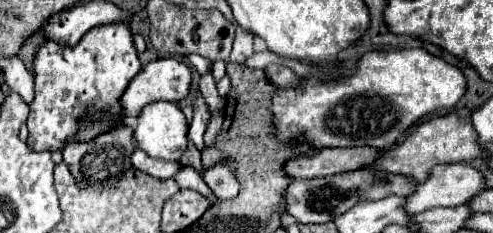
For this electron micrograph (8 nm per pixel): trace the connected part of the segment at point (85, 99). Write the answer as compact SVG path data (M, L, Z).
M112 23L100 25L88 31L78 45L66 47L56 41L44 41L36 59L34 59L34 101L30 103L28 115L28 147L32 151L64 151L68 143L88 143L102 133L112 131L122 125L126 115L120 105L120 97L126 91L132 77L142 71L142 63L136 55L136 47L132 43L132 33L128 25Z

